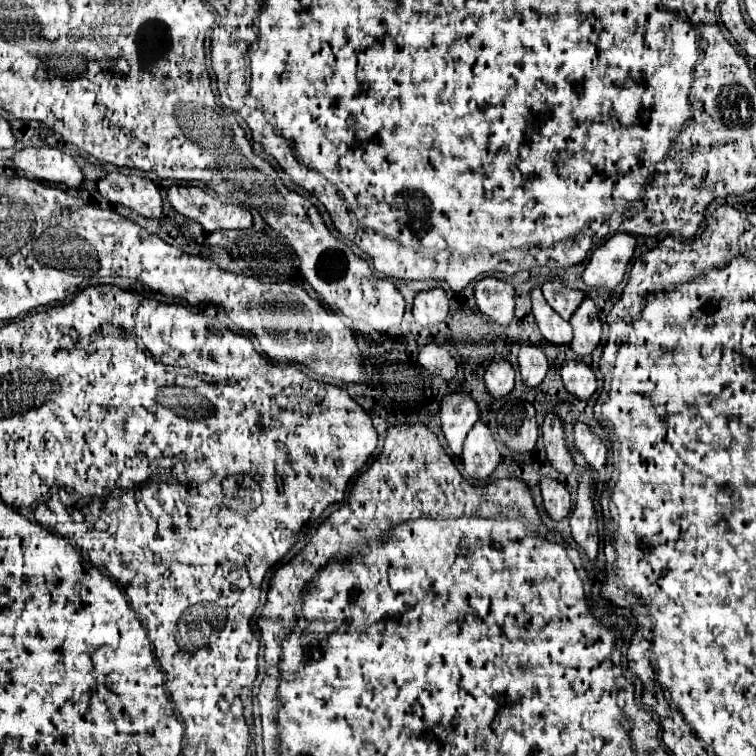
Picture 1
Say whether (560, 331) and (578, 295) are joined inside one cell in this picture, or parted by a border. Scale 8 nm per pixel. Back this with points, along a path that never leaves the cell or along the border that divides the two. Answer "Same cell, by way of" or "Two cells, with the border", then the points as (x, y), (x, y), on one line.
Two cells, with the border (541, 286), (546, 302), (548, 302), (548, 304), (556, 312), (558, 312), (558, 314), (560, 314), (560, 316), (562, 316), (564, 320), (569, 321)

